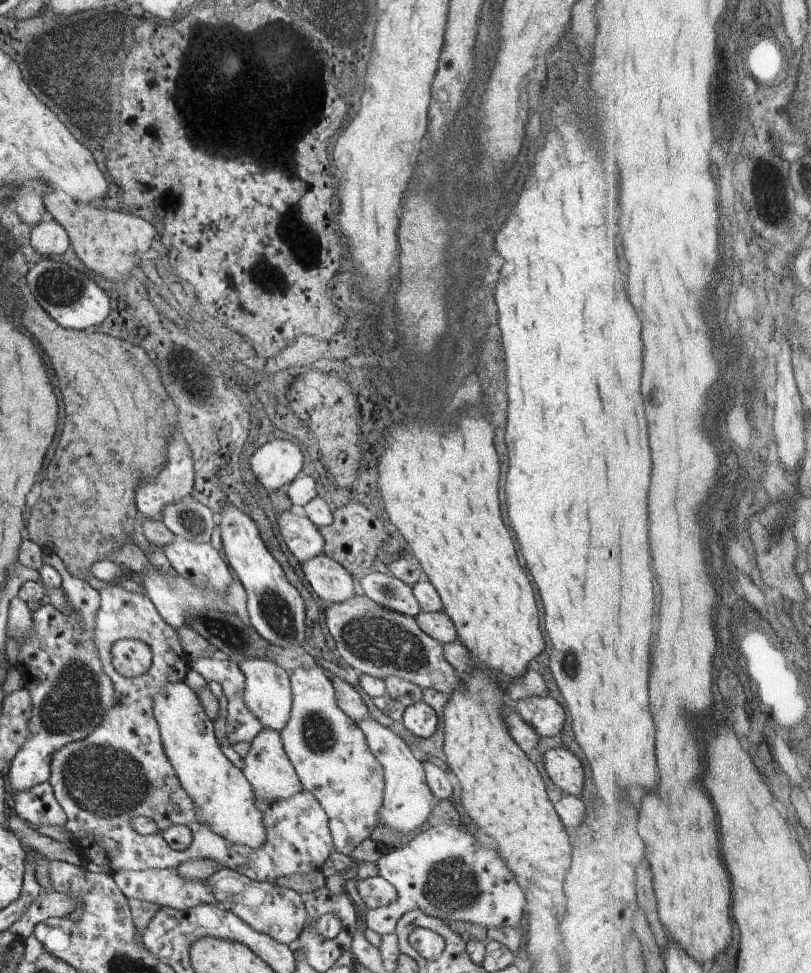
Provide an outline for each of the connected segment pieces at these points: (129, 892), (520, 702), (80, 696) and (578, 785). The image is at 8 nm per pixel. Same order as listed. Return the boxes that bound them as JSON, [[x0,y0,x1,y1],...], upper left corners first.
[[112,868,218,911],[512,695,564,736],[7,547,116,792],[543,747,589,795]]

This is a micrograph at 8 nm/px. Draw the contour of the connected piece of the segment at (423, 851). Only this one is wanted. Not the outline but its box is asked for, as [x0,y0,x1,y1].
[367,822,526,935]

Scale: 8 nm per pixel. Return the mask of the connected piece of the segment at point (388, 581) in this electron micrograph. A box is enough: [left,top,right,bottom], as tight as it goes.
[359,572,421,617]

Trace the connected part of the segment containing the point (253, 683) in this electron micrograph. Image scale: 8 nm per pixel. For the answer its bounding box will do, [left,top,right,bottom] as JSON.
[239,656,292,732]

